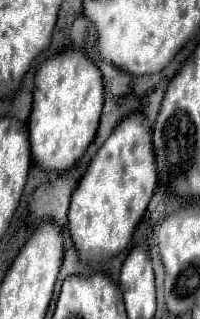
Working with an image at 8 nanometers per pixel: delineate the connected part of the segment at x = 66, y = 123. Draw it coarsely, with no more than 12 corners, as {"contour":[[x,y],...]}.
{"contour":[[68,48],[36,72],[32,158],[70,170],[96,136],[102,72]]}

